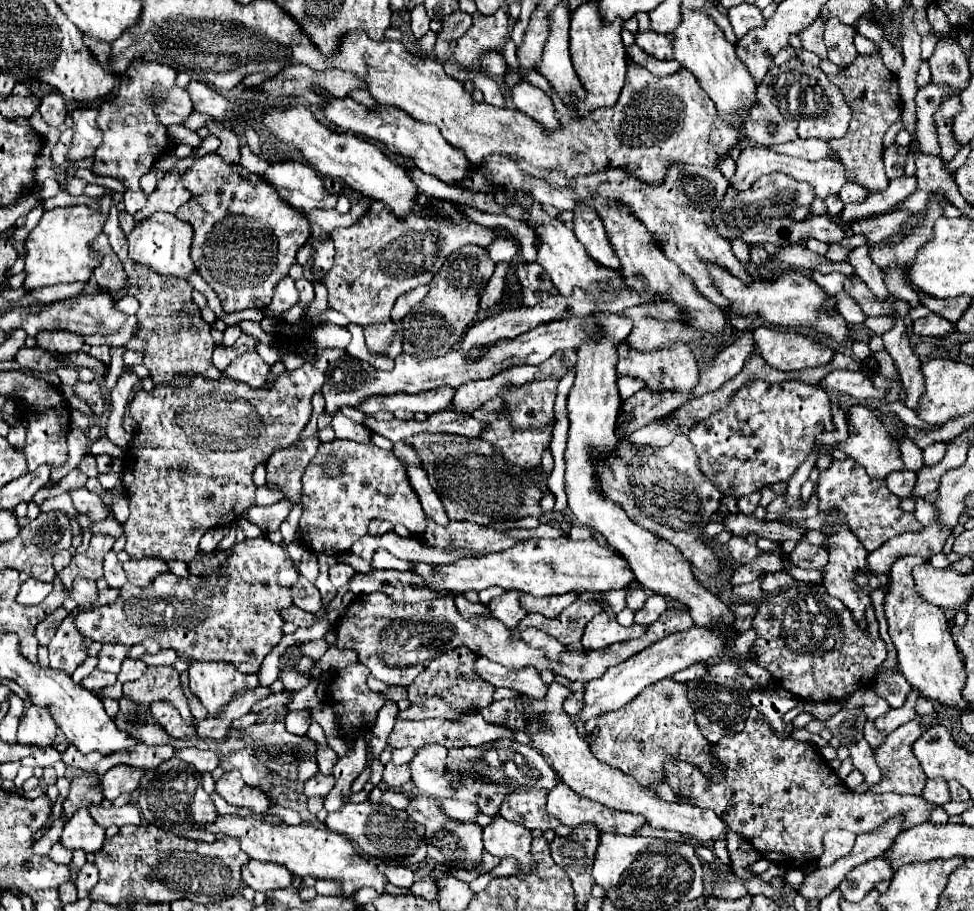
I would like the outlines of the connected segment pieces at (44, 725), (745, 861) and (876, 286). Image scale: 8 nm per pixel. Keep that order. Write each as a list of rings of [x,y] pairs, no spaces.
[[[30,705],[18,727],[18,743],[46,749],[52,745],[56,731],[58,725],[54,723],[52,711],[48,707]]]
[[[751,848],[750,850],[744,852],[732,852],[731,860],[732,864],[734,863],[732,868],[733,872],[736,873],[739,877],[742,877],[742,879],[749,879],[750,877],[753,877],[755,874],[750,873],[750,871],[745,868],[748,865],[754,863],[759,857],[759,852],[754,848]]]
[[[862,245],[862,247],[856,247],[854,251],[850,251],[848,263],[854,265],[856,275],[872,289],[872,293],[878,297],[878,301],[886,301],[886,305],[888,305],[888,299],[892,299],[892,293],[884,285],[880,267],[874,265],[872,259],[868,257],[868,245]]]

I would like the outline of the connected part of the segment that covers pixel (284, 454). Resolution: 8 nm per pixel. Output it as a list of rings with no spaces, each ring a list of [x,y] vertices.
[[[302,439],[294,443],[294,447],[288,447],[286,451],[274,451],[274,455],[266,463],[268,471],[268,485],[276,485],[278,491],[284,493],[284,499],[292,501],[292,505],[300,505],[302,485],[300,479],[316,455],[316,447],[320,441],[314,439]]]

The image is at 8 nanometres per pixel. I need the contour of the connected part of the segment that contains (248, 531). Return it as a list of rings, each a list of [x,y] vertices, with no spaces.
[[[238,517],[238,519],[236,519],[236,525],[238,525],[238,527],[242,527],[242,531],[244,531],[244,535],[246,535],[246,539],[244,539],[244,541],[250,541],[250,539],[254,539],[254,537],[260,537],[260,535],[262,535],[262,529],[260,529],[258,525],[250,523],[250,521],[248,521],[248,519],[244,519],[244,517]]]

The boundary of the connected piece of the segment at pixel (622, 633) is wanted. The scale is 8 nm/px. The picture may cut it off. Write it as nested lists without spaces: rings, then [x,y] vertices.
[[[602,611],[600,615],[594,615],[594,619],[590,619],[580,643],[586,651],[604,649],[604,647],[608,647],[612,643],[618,643],[618,641],[636,639],[644,631],[646,631],[646,625],[636,625],[634,623],[630,627],[622,627],[618,621],[608,619],[608,615]]]

